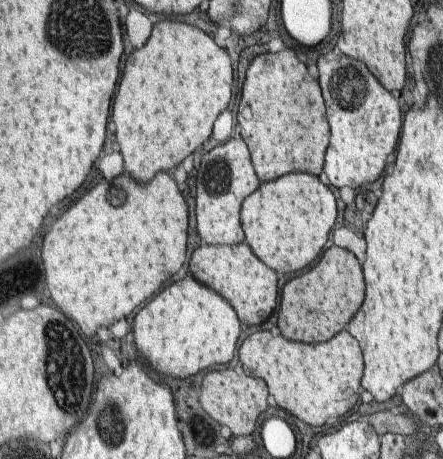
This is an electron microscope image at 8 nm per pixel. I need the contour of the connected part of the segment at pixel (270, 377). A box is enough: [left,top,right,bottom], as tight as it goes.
[239,330,366,426]

